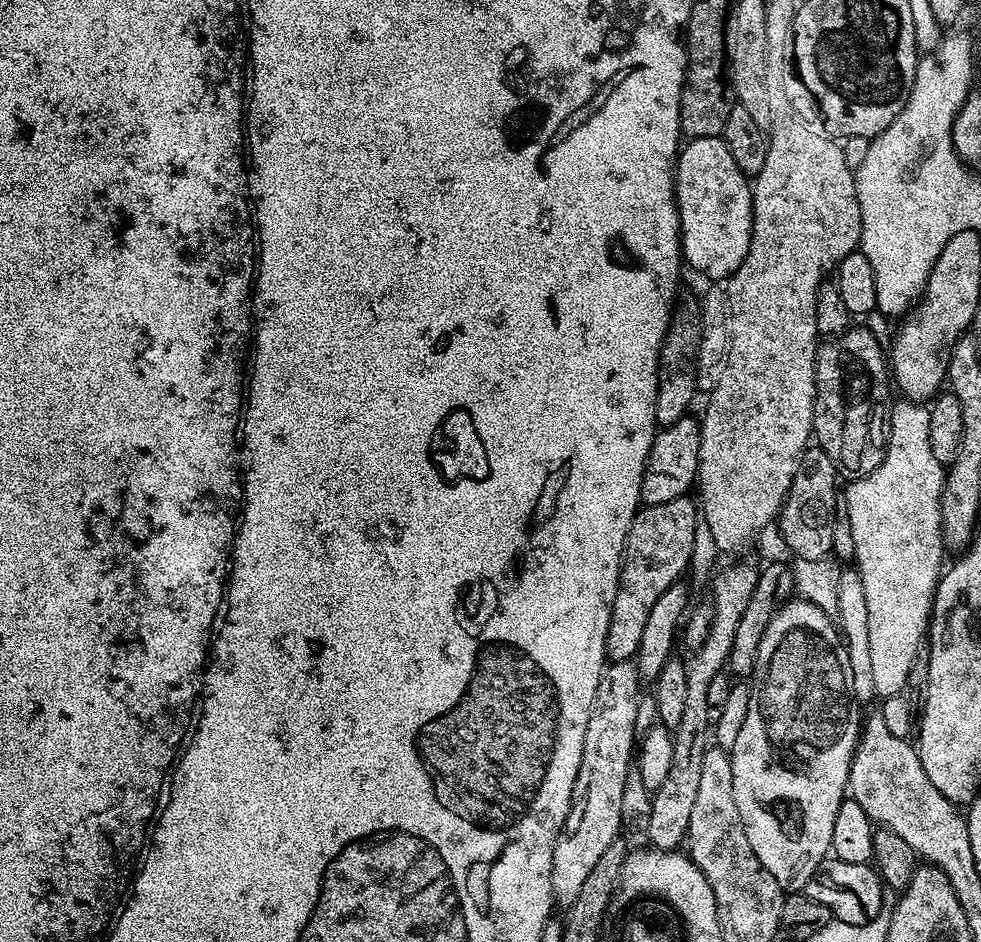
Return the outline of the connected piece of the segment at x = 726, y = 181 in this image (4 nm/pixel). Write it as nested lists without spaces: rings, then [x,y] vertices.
[[[711,136],[710,138],[698,138],[697,140],[689,139],[680,149],[680,155],[676,158],[676,205],[680,211],[680,250],[682,260],[685,265],[688,264],[696,272],[701,272],[704,276],[709,276],[712,282],[727,281],[729,276],[742,266],[746,254],[750,250],[752,241],[752,184],[749,177],[744,175],[744,171],[734,162],[734,154],[730,154],[730,146],[720,136]]]

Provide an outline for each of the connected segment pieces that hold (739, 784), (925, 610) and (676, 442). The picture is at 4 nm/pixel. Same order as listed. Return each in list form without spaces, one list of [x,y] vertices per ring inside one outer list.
[[[793,598],[780,607],[770,618],[770,626],[766,626],[766,634],[762,634],[762,643],[758,646],[758,658],[754,658],[754,670],[750,677],[750,710],[746,710],[746,722],[742,722],[742,730],[738,739],[730,749],[732,769],[734,770],[734,803],[738,806],[738,818],[742,818],[742,826],[746,830],[746,842],[750,842],[750,850],[758,854],[758,862],[774,874],[778,886],[785,893],[803,893],[806,882],[814,878],[814,870],[823,860],[829,859],[832,850],[832,835],[834,834],[834,818],[838,815],[838,806],[846,799],[848,787],[848,771],[852,765],[852,755],[856,753],[856,743],[862,731],[862,712],[854,703],[852,685],[850,683],[850,658],[843,639],[834,623],[814,602],[806,602]]]
[[[907,398],[897,401],[896,405],[891,405],[886,420],[884,457],[878,470],[855,477],[849,483],[852,485],[842,492],[842,508],[848,511],[848,532],[856,551],[854,564],[860,570],[862,587],[866,589],[866,614],[870,614],[870,662],[874,690],[880,698],[898,696],[905,691],[918,644],[928,634],[936,583],[941,578],[946,553],[944,535],[940,530],[940,491],[944,489],[946,468],[930,451],[930,414],[923,403]]]
[[[686,415],[670,427],[657,431],[644,463],[640,487],[641,505],[674,502],[674,498],[689,495],[693,491],[700,475],[700,420],[694,416]]]

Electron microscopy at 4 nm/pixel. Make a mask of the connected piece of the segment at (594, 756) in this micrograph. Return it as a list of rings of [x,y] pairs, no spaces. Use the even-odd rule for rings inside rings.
[[[632,660],[609,663],[604,673],[600,675],[598,690],[594,694],[594,702],[590,710],[590,722],[586,722],[586,738],[582,742],[582,762],[578,766],[578,778],[574,782],[572,805],[554,846],[552,895],[557,905],[567,906],[574,902],[574,898],[578,898],[583,884],[586,883],[586,877],[590,875],[590,870],[594,870],[598,858],[602,858],[606,846],[613,844],[621,835],[622,790],[626,788],[627,774],[634,762],[634,745],[638,740],[634,722],[636,703],[642,692],[639,686],[642,686],[642,681]]]

